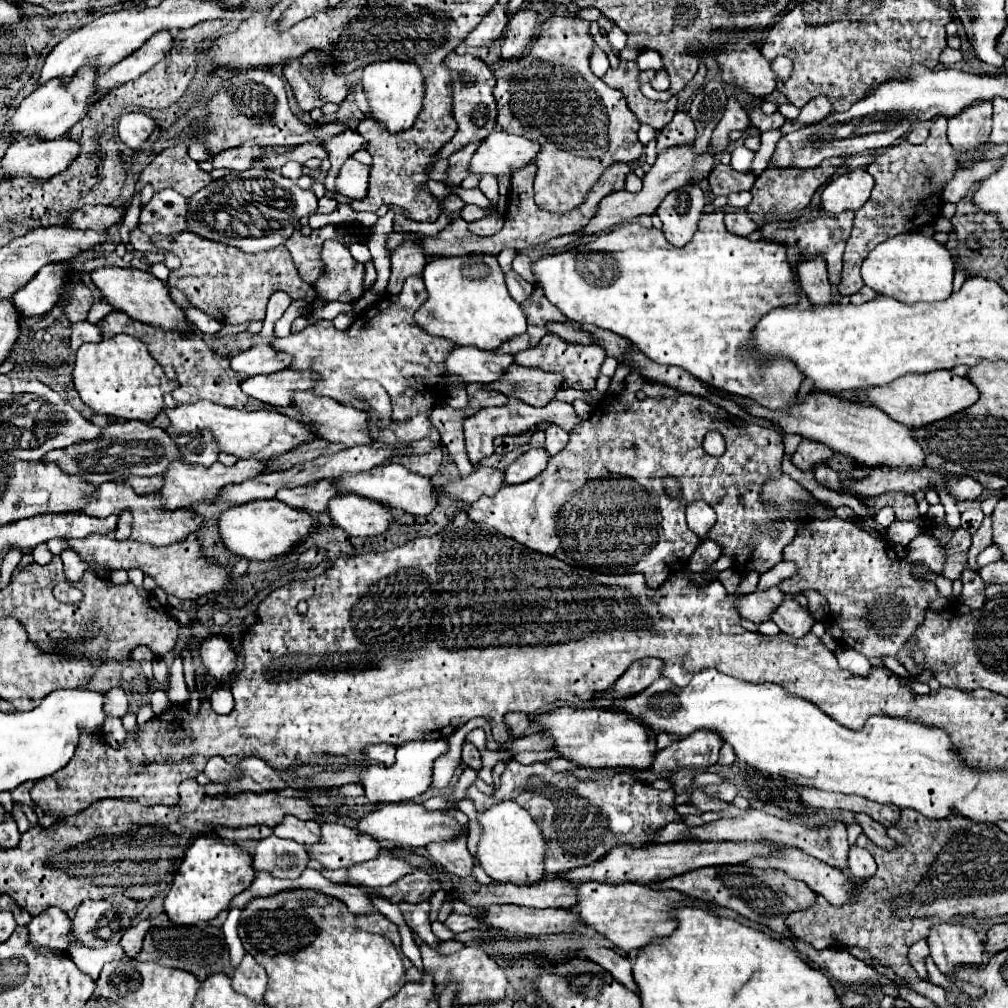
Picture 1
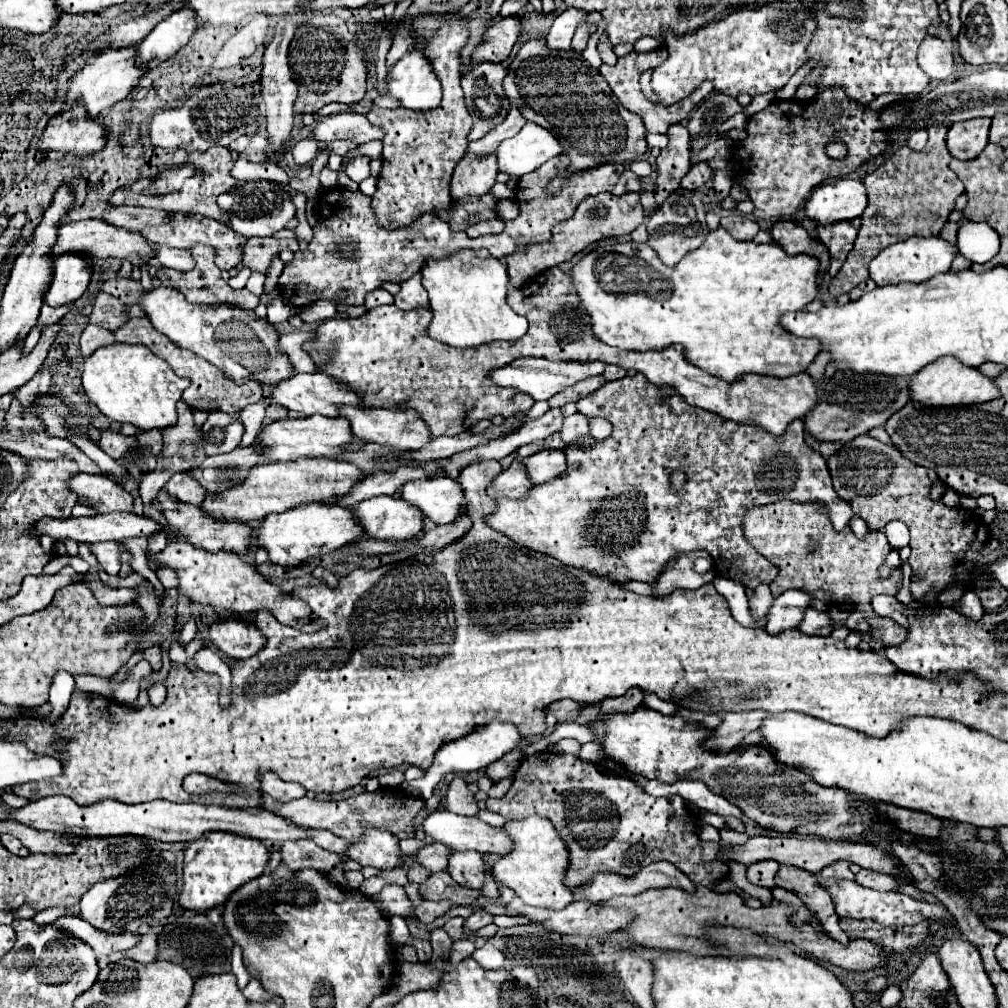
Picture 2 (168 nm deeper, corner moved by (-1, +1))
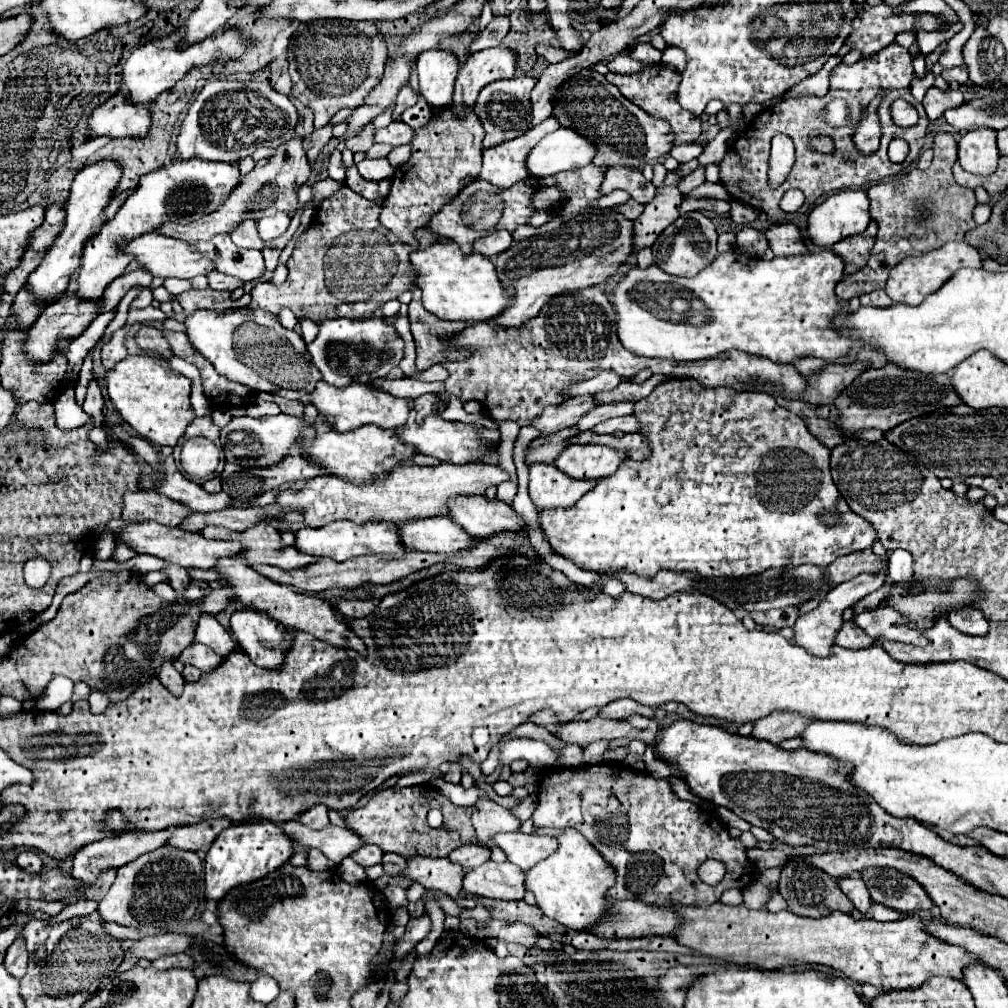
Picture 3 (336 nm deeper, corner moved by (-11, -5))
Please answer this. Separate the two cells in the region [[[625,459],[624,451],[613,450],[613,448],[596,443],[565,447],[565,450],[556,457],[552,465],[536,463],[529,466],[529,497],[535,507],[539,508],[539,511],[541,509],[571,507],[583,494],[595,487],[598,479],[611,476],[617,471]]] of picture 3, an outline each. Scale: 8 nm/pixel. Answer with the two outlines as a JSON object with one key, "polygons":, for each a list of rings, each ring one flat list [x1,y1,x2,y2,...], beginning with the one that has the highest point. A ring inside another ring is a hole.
{"polygons":[[[591,443,565,447,552,466,575,480,598,481,611,476,625,459,624,451]],[[546,463,532,464,528,473,528,494,539,511,571,507,596,484,595,480,575,480]]]}

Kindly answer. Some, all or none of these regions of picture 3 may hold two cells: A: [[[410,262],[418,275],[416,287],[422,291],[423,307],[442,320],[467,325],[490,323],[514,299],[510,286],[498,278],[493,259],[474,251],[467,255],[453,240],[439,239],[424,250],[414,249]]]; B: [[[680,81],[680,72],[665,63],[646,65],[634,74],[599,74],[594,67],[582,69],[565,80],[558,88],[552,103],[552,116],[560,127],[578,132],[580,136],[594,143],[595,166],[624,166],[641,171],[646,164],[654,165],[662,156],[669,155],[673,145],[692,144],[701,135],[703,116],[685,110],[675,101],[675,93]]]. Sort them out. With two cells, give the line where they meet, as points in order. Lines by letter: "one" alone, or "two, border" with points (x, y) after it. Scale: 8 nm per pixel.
A: one
B: two, border (605, 75), (629, 100), (651, 115), (661, 117), (668, 124), (673, 136), (673, 144)

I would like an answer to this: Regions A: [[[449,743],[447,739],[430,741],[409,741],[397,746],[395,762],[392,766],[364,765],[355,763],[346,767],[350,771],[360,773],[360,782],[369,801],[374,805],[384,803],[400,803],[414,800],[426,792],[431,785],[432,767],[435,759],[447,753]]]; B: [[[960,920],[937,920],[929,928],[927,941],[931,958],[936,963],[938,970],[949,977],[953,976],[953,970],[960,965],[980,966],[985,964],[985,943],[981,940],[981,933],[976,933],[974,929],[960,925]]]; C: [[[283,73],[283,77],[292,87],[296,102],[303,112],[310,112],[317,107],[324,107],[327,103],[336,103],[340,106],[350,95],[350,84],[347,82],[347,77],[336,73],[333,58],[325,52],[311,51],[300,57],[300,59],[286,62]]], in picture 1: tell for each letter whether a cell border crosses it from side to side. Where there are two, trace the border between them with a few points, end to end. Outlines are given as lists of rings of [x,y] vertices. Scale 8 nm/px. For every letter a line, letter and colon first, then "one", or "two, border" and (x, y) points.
A: one
B: one
C: one

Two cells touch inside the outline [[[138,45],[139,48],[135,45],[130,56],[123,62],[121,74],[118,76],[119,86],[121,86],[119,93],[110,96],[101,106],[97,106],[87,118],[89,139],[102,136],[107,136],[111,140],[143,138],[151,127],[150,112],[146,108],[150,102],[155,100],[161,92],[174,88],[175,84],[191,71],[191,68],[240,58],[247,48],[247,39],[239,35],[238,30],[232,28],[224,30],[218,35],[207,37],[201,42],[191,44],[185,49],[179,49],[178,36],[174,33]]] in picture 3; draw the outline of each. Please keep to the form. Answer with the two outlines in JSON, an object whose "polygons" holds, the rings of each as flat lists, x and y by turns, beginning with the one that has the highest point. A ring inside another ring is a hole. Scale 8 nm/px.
{"polygons":[[[230,29,218,35,207,37,206,40,191,44,188,48,179,49,178,36,171,33,169,36,161,37,139,43,133,47,121,68,119,74,119,93,126,95,126,100,130,104,146,107,150,102,155,100,161,92,174,88,179,80,191,68,203,67,205,64,218,61,229,61,230,59,240,58,247,48,247,39,239,35,238,30]],[[124,93,110,96,97,106,87,118,89,139,102,136,120,138,143,138,151,127,150,112,146,107,127,102]]]}

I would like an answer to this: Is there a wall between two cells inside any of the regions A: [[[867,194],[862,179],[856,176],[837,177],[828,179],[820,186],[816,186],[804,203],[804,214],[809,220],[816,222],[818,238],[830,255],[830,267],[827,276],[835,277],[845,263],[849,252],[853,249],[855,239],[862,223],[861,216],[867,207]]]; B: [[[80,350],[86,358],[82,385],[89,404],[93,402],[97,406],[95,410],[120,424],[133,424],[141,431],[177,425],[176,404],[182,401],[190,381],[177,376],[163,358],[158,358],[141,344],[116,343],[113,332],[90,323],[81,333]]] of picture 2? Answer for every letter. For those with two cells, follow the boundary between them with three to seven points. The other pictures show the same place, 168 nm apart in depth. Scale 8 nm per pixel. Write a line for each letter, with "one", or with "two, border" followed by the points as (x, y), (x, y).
A: two, border (860, 217), (839, 221), (818, 225)
B: two, border (115, 343), (101, 346), (86, 359)

